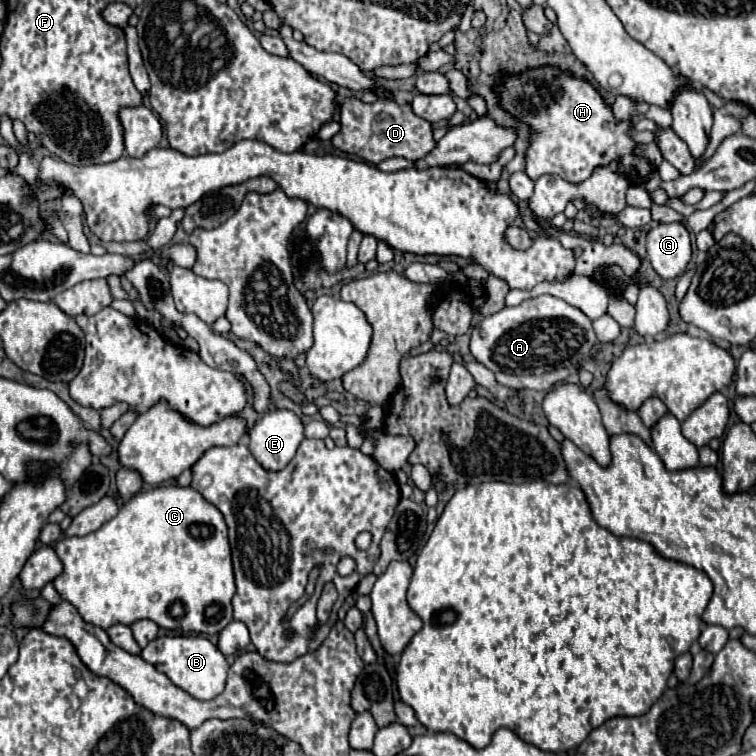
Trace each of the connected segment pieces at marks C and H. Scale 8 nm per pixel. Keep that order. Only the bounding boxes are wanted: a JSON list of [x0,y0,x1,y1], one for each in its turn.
[[54,485,236,635],[496,65,654,185]]

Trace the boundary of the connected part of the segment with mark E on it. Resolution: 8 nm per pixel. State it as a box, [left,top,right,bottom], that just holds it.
[248,409,304,471]

